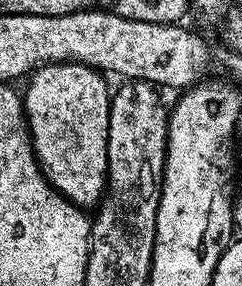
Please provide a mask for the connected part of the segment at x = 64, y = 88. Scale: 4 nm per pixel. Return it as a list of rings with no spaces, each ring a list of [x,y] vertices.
[[[51,62],[33,70],[28,79],[29,87],[23,90],[25,121],[29,123],[29,136],[33,139],[33,152],[37,155],[41,173],[68,202],[74,202],[82,208],[96,207],[105,192],[111,101],[111,86],[105,83],[105,79],[106,75],[102,71],[82,62]]]

